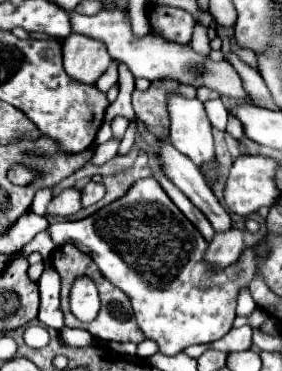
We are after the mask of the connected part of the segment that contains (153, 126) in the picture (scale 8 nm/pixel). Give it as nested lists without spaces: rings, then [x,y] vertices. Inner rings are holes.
[[[157,79],[151,83],[151,87],[147,91],[133,91],[135,115],[143,123],[147,123],[147,127],[157,137],[163,137],[163,127],[169,127],[167,91],[179,91],[179,93],[195,97],[195,87],[181,85],[173,79]]]

